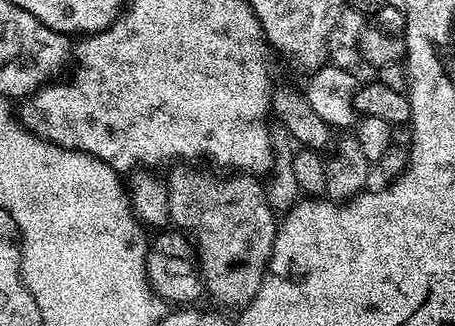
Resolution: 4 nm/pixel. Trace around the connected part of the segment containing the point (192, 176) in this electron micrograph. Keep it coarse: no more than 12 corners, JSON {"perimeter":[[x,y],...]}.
{"perimeter":[[198,165],[164,179],[205,294],[241,309],[279,220],[261,178]]}

